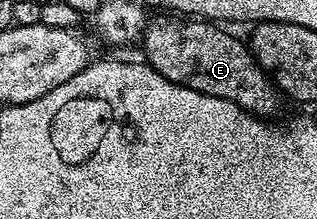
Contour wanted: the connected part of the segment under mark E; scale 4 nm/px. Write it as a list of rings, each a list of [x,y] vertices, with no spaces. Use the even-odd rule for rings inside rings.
[[[177,17],[157,19],[146,26],[139,47],[145,50],[144,62],[154,67],[167,81],[219,97],[239,105],[250,115],[273,117],[279,92],[270,76],[257,63],[252,50],[224,26],[209,21],[182,21]]]

